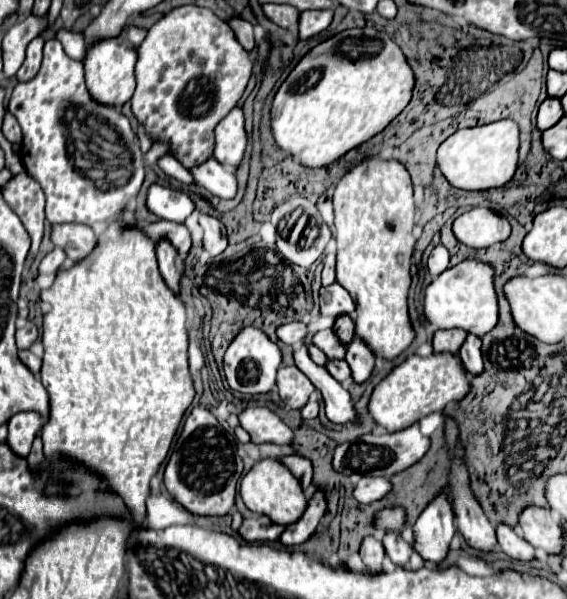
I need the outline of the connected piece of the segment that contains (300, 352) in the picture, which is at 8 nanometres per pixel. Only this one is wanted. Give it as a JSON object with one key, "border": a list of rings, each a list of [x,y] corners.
{"border":[[[300,343],[294,347],[294,363],[304,375],[312,381],[312,385],[322,393],[324,405],[326,405],[326,417],[332,423],[346,425],[346,423],[360,423],[358,411],[352,405],[350,393],[344,385],[340,385],[324,367],[318,367],[308,357],[308,345]]]}

